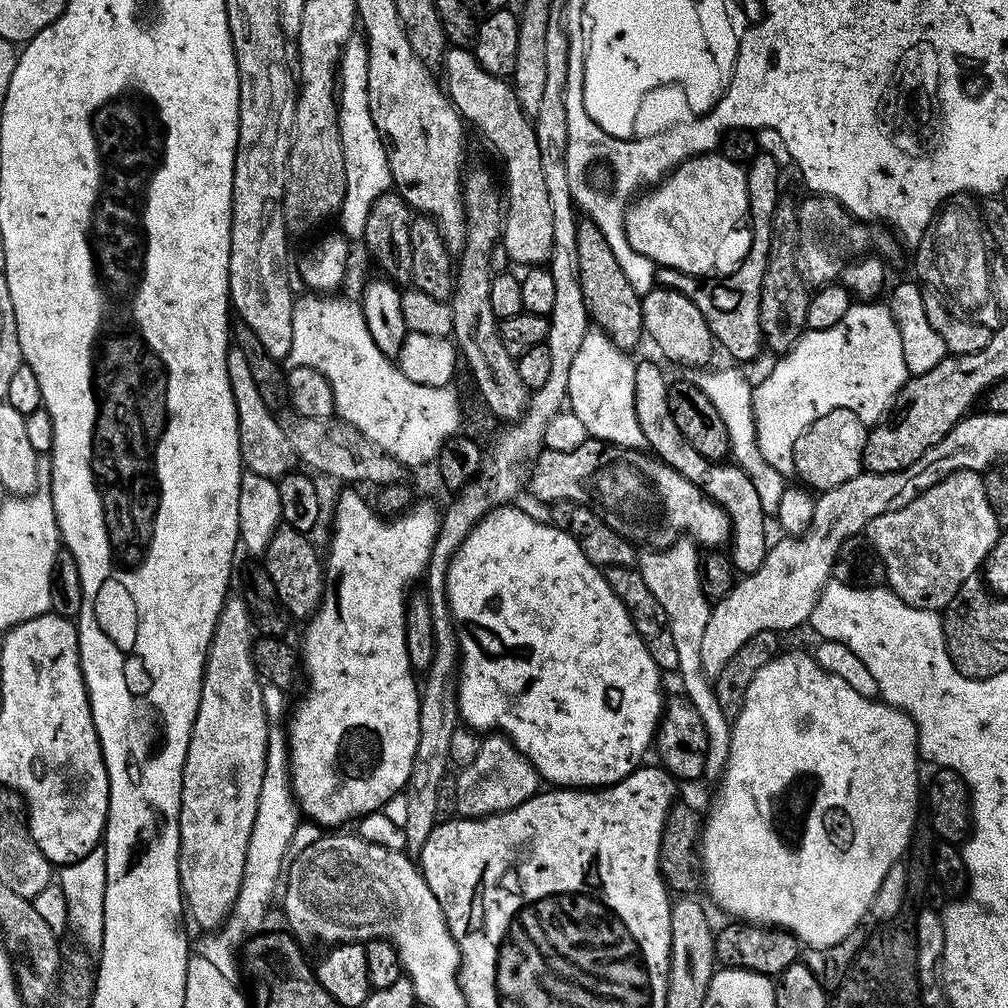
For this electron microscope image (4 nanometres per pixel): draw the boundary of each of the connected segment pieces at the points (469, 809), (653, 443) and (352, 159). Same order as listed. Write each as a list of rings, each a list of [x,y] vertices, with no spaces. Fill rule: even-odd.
[[[488,734],[476,748],[476,757],[458,772],[458,794],[455,811],[464,818],[493,816],[495,812],[505,812],[522,806],[542,788],[542,777],[536,767],[517,750],[512,741],[503,734]]]
[[[637,367],[634,381],[634,398],[636,399],[636,413],[642,432],[648,439],[647,445],[660,459],[665,460],[671,468],[678,470],[692,485],[699,488],[709,500],[729,516],[730,519],[730,559],[732,567],[737,573],[747,574],[758,570],[766,558],[770,547],[770,539],[764,533],[764,515],[766,509],[754,482],[746,475],[739,464],[732,462],[713,462],[702,458],[698,450],[684,441],[684,435],[674,424],[668,405],[669,377],[664,377],[660,368]]]
[[[353,38],[344,45],[344,55],[338,65],[338,115],[342,154],[346,162],[346,194],[338,213],[339,231],[349,241],[356,242],[366,230],[366,218],[379,196],[393,187],[392,171],[388,165],[388,150],[376,131],[370,114],[368,97],[368,46],[363,39]]]

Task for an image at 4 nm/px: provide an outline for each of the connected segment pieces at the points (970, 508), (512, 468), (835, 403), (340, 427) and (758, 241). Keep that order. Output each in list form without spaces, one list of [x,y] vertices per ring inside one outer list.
[[[962,470],[942,478],[930,490],[926,490],[914,502],[886,514],[878,514],[866,529],[868,541],[884,563],[887,587],[915,608],[925,608],[931,612],[940,612],[958,594],[966,578],[977,575],[984,567],[990,550],[996,544],[1002,529],[994,518],[988,496],[984,492],[984,478],[979,472]]]
[[[552,22],[546,32],[546,86],[543,87],[542,102],[534,116],[538,158],[542,158],[542,176],[546,178],[546,192],[550,198],[550,210],[554,218],[554,238],[550,267],[554,274],[555,301],[552,315],[548,317],[548,339],[550,350],[550,379],[546,386],[531,393],[528,408],[519,420],[509,423],[508,428],[496,440],[492,453],[487,453],[481,463],[480,473],[451,497],[448,509],[443,509],[440,517],[440,529],[428,559],[426,573],[426,591],[430,602],[430,614],[434,618],[434,658],[432,665],[423,677],[422,684],[428,687],[428,696],[420,692],[420,715],[416,717],[418,725],[418,750],[414,750],[414,766],[410,766],[407,793],[407,821],[404,826],[408,839],[407,847],[419,848],[430,838],[430,832],[438,823],[436,811],[442,808],[438,798],[438,786],[442,778],[449,775],[448,759],[452,756],[452,735],[460,720],[460,633],[456,620],[448,605],[448,567],[462,542],[474,530],[476,523],[488,512],[513,503],[520,491],[525,491],[530,480],[530,465],[542,451],[544,435],[550,420],[565,407],[568,398],[568,379],[570,365],[574,363],[574,354],[582,346],[590,327],[588,303],[582,294],[582,282],[578,274],[578,238],[576,225],[578,211],[570,196],[569,181],[566,179],[567,126],[566,102],[567,56],[564,48],[568,45],[567,30],[563,23]]]
[[[856,302],[850,310],[846,310],[846,318],[842,318],[842,322],[838,322],[834,326],[830,326],[826,330],[806,330],[800,335],[796,345],[789,352],[783,353],[779,357],[780,360],[752,389],[752,409],[754,410],[754,422],[756,423],[756,437],[758,438],[758,450],[762,450],[762,458],[766,458],[766,462],[770,462],[770,466],[774,466],[774,470],[778,470],[778,474],[782,474],[786,478],[792,478],[797,475],[795,466],[795,450],[798,441],[803,438],[806,429],[818,418],[829,414],[832,410],[838,410],[839,407],[848,407],[854,413],[858,414],[858,418],[867,426],[875,426],[893,409],[897,394],[901,390],[901,386],[910,378],[905,358],[902,354],[901,334],[898,332],[897,324],[894,322],[892,311],[882,302]]]
[[[292,408],[278,410],[276,417],[297,459],[311,471],[316,470],[344,482],[366,482],[375,486],[401,483],[405,479],[405,465],[370,442],[356,426],[341,420],[306,417]]]
[[[760,152],[746,166],[748,173],[748,216],[752,220],[752,249],[744,256],[744,261],[733,270],[729,276],[721,280],[690,276],[687,272],[679,272],[677,268],[656,269],[656,282],[659,287],[673,288],[686,298],[690,298],[698,310],[706,318],[712,330],[715,343],[720,344],[736,360],[752,360],[762,349],[760,335],[760,295],[764,285],[764,271],[768,265],[768,255],[772,245],[772,215],[776,204],[782,195],[780,188],[780,174],[782,167],[770,154]]]

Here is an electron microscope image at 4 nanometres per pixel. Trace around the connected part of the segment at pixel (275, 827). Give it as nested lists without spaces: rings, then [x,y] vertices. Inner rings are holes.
[[[265,683],[263,688],[263,708],[266,710],[268,734],[266,754],[266,774],[262,778],[262,794],[258,794],[258,814],[254,816],[254,830],[250,830],[250,846],[246,846],[246,870],[242,874],[242,886],[238,890],[236,905],[224,922],[220,937],[208,934],[198,948],[199,955],[210,958],[222,974],[235,977],[236,952],[245,947],[246,942],[265,931],[264,919],[268,916],[268,907],[272,904],[272,895],[277,895],[286,869],[283,859],[294,830],[302,821],[302,813],[292,792],[292,773],[290,771],[290,753],[288,751],[286,710],[287,695],[278,686]]]

